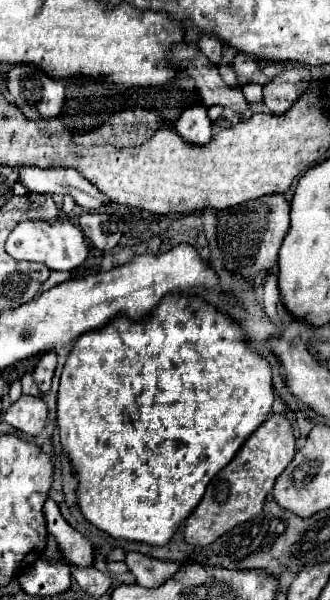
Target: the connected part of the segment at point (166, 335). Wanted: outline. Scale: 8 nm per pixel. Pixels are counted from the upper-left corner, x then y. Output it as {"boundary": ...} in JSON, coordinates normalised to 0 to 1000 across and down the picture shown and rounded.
{"boundary":[[[515,488],[491,495],[479,512],[467,518],[442,522],[424,535],[400,538],[382,532],[382,525],[358,525],[358,532],[333,535],[309,552],[279,552],[273,558],[242,558],[242,565],[224,568],[224,578],[200,598],[200,608],[188,615],[182,628],[182,648],[176,648],[176,712],[182,712],[182,732],[206,758],[218,762],[218,772],[230,778],[236,795],[236,838],[255,855],[255,862],[291,875],[303,885],[321,885],[327,892],[352,898],[388,898],[388,902],[430,902],[448,908],[491,912],[515,902],[539,875],[588,852],[588,845],[606,838],[624,808],[636,798],[679,782],[733,738],[752,732],[776,712],[806,702],[830,668],[824,652],[824,625],[818,608],[794,595],[794,588],[758,575],[745,552],[703,535],[703,528],[661,518],[648,508],[630,508],[624,502],[600,495],[558,495],[545,488]]]}

